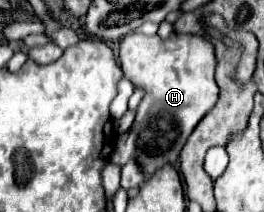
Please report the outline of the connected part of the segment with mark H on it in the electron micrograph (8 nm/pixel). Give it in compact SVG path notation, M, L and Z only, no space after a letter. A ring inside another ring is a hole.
M130 33L124 35L124 39L120 41L120 53L118 53L118 61L120 67L126 75L126 79L134 85L140 87L144 91L144 97L138 105L138 117L134 121L134 125L130 127L122 149L112 151L112 161L116 165L124 165L128 161L128 157L136 159L146 175L152 175L156 169L164 167L166 163L176 163L178 155L186 143L186 139L190 137L190 133L194 131L194 127L198 125L198 121L216 105L218 101L218 85L214 79L214 71L216 71L216 55L214 55L214 45L200 37L200 35L182 35L182 33L172 33L168 39L160 39L158 35L142 35L142 33Z

